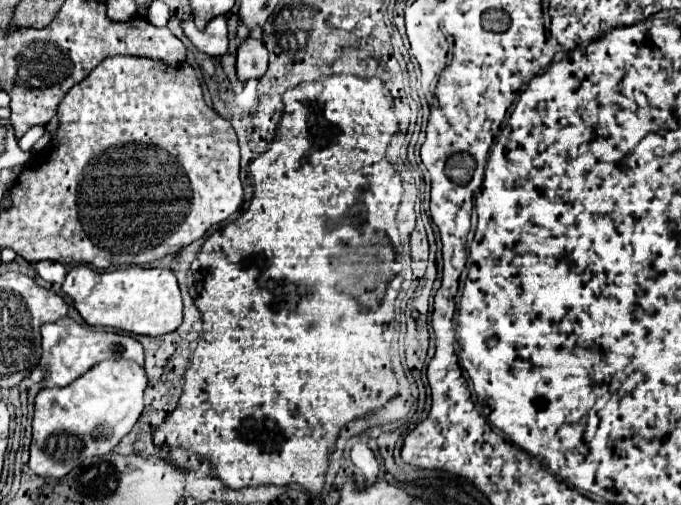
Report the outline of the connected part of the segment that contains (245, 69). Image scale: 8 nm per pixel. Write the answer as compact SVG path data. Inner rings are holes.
M247 39L239 43L237 51L237 79L247 83L251 79L261 79L267 71L267 49L261 41Z

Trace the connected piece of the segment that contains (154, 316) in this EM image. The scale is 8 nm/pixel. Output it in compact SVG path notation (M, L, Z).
M89 265L69 269L63 291L69 295L81 317L93 327L113 327L137 335L165 335L183 321L183 303L175 275L159 267L125 267L97 271Z

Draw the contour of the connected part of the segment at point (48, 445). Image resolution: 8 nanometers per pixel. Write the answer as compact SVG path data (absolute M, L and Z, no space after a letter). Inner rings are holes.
M101 361L67 387L41 389L35 397L29 469L35 475L59 479L85 459L109 453L139 419L145 387L145 369L137 363Z

